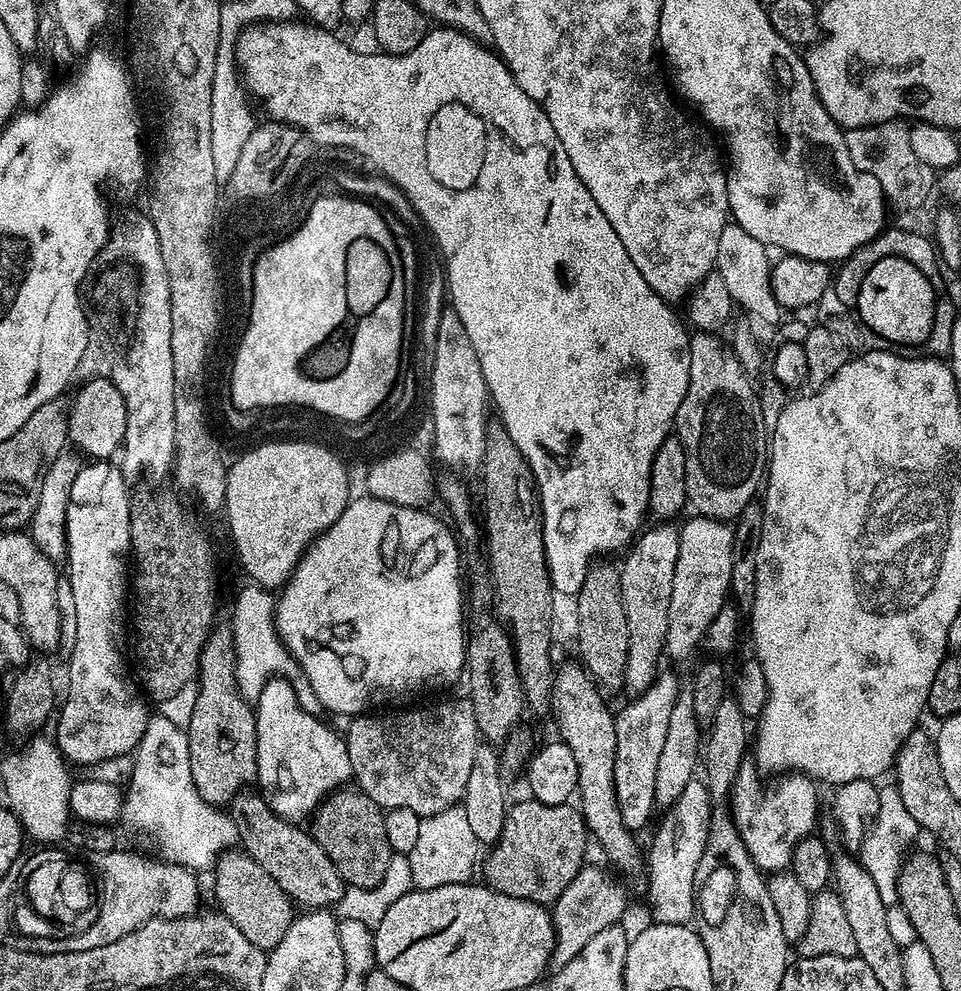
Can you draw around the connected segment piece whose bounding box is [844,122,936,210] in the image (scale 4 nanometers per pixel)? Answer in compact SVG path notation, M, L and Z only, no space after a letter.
M898 122L876 124L870 128L847 129L844 135L847 150L854 166L866 174L874 174L884 190L885 199L902 209L914 210L920 207L933 192L936 176L933 169L921 164L914 154L912 137L909 129Z

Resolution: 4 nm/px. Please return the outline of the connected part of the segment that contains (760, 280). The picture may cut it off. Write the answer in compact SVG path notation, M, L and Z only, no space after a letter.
M730 222L722 230L718 238L718 251L715 259L715 271L726 282L726 290L730 292L733 303L744 308L750 315L760 320L766 326L781 325L782 309L777 299L774 298L771 288L771 261L766 254L767 245L764 245L756 238L751 237L742 230L736 223Z

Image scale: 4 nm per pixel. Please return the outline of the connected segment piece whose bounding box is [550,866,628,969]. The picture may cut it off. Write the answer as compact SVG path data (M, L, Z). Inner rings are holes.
M607 867L604 868L581 868L574 882L570 882L570 886L566 886L555 904L551 905L552 925L556 931L556 945L550 961L553 969L566 966L566 962L573 960L582 950L582 946L586 946L586 942L594 938L594 934L606 930L611 924L620 924L623 921L624 911L628 908L625 885L615 884L612 881L613 873Z

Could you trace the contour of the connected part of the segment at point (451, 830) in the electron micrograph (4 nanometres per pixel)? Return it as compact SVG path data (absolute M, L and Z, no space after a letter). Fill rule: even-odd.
M463 807L447 808L433 816L425 816L418 826L418 839L415 842L414 850L407 852L410 870L413 871L413 885L417 889L437 888L438 886L450 886L451 884L466 884L473 879L472 871L477 871L476 850L478 843L469 823L466 822L466 814Z

